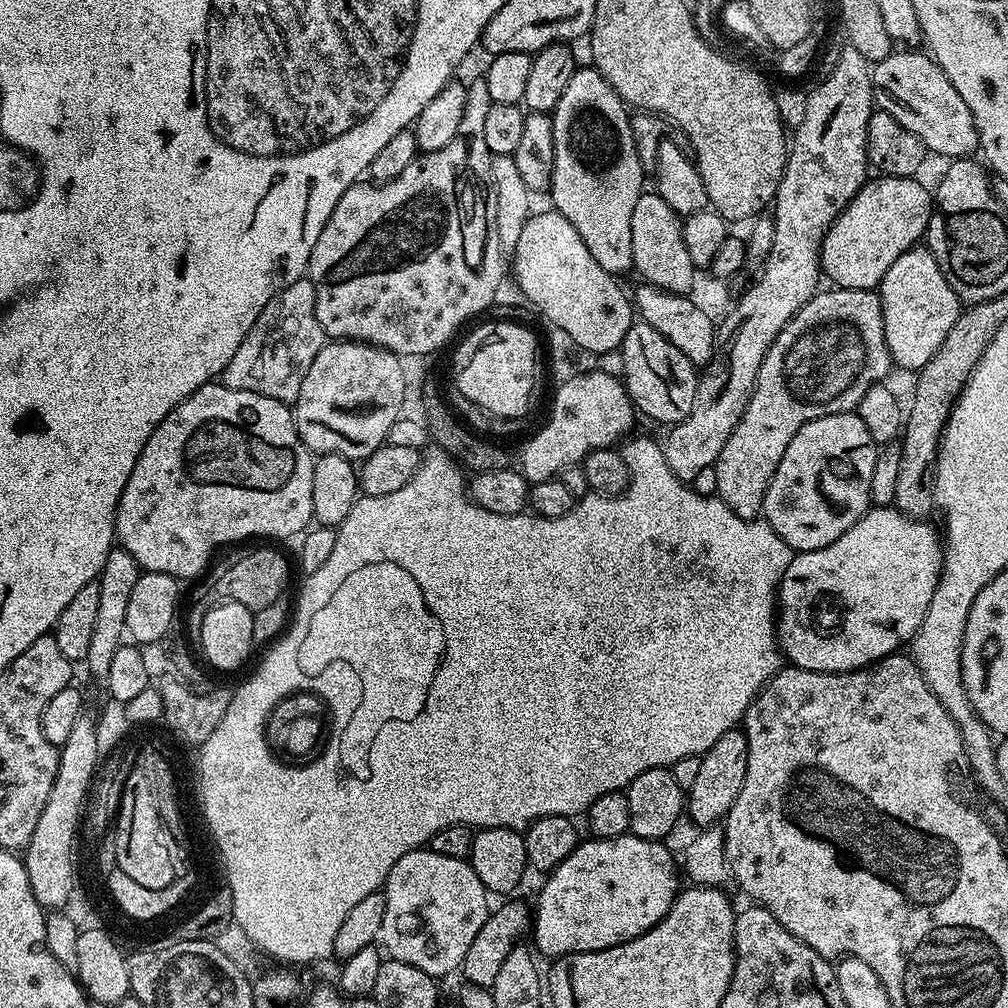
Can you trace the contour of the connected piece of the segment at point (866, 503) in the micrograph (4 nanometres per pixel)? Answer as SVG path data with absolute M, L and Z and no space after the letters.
M856 412L830 414L822 418L814 418L814 422L806 422L794 438L790 438L790 446L786 446L786 454L782 454L782 462L778 462L778 470L774 470L774 478L764 495L763 519L784 539L797 553L813 552L819 548L830 546L854 522L868 511L870 507L870 478L874 478L874 462L878 455L878 445L870 438L870 430L866 430L866 422Z

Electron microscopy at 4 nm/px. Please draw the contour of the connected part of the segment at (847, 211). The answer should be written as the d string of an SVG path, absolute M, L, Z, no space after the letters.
M882 176L869 179L858 190L854 199L838 214L838 218L828 229L820 247L820 270L838 288L875 289L882 282L886 270L894 266L896 259L906 250L917 247L925 239L928 219L934 211L934 196L919 184L919 179L911 176Z

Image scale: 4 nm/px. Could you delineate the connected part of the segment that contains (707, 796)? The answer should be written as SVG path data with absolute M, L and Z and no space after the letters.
M739 727L731 728L710 750L700 757L698 775L694 786L686 792L686 816L699 826L716 826L727 816L734 798L742 791L742 782L746 782L746 754L748 743L746 734Z

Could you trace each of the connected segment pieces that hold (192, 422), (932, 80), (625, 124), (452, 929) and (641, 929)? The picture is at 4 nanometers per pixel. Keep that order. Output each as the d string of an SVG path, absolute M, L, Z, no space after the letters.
M209 382L202 385L194 394L187 396L150 434L146 446L142 446L142 454L138 454L138 462L126 482L126 490L122 490L122 498L116 507L116 540L119 547L125 548L134 558L134 562L145 572L170 574L175 580L187 582L192 580L208 564L212 551L219 544L232 544L235 540L244 540L247 536L277 536L283 538L296 530L308 528L313 523L313 477L312 465L314 453L302 442L296 429L296 417L289 405L278 402L274 398L266 398L262 394L254 394L246 390L228 388L222 382Z
M912 50L893 51L871 67L875 105L910 130L929 153L944 156L946 160L973 155L979 147L979 136L969 106L931 55L908 51Z
M595 66L577 67L576 72L566 82L562 98L558 98L552 117L554 134L554 166L552 167L551 207L562 214L578 230L578 238L586 242L586 250L594 257L594 262L602 270L613 274L633 271L632 255L634 245L630 242L630 218L645 187L646 169L638 158L638 150L632 133L632 121L624 99L606 82L604 75Z
M427 847L402 854L402 858L394 862L382 891L386 902L386 914L382 914L379 943L383 951L391 959L406 962L433 978L448 976L461 967L470 942L477 937L478 930L481 930L490 913L490 893L482 886L478 874L474 874L467 859L446 858L446 854L438 854Z
M631 834L605 840L587 839L581 839L556 870L543 877L544 885L540 888L536 906L534 904L530 927L530 936L536 939L535 951L540 956L555 958L571 952L597 952L622 942L630 942L654 927L667 914L681 891L678 860L672 857L667 843Z

